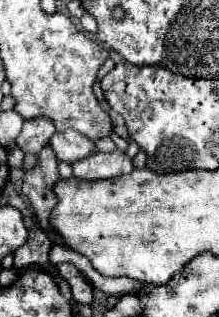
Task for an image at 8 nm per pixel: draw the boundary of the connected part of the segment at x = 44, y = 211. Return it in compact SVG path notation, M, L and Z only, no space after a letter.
M47 145L37 155L37 165L31 171L25 171L25 179L21 183L21 191L29 199L35 217L39 221L39 227L47 233L53 233L53 227L49 225L49 217L51 217L51 207L57 203L57 197L53 193L53 185L57 181L61 181L57 169L57 157L53 149Z

